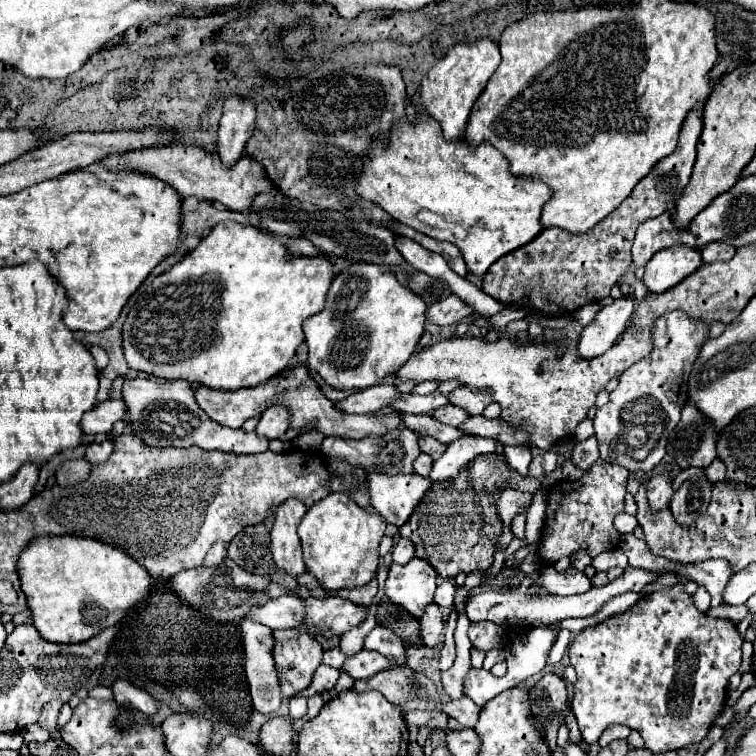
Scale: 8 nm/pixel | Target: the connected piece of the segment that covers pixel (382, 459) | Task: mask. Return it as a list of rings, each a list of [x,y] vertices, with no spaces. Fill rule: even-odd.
[[[401,427],[393,433],[383,435],[381,439],[353,441],[353,439],[341,439],[341,437],[327,437],[321,443],[321,451],[329,459],[345,459],[345,461],[349,461],[357,467],[363,467],[365,471],[369,469],[369,473],[385,473],[385,475],[412,474],[414,473],[413,462],[417,459],[417,455],[421,453],[417,441],[419,441],[417,433],[413,433],[407,427]]]

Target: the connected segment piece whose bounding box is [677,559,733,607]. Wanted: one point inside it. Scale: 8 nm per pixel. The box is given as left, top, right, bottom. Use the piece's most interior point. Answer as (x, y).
(714, 574)

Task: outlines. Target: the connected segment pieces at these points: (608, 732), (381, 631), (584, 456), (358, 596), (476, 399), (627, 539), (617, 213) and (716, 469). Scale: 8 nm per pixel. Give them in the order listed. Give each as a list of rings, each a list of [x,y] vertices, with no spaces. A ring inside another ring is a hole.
[[[611,725],[611,727],[607,727],[607,729],[603,731],[603,735],[599,737],[599,745],[605,747],[605,745],[609,745],[609,743],[615,741],[615,739],[627,739],[629,733],[631,733],[631,729],[625,727],[625,725]]]
[[[375,627],[367,637],[365,637],[365,649],[379,651],[385,657],[395,659],[399,665],[405,665],[405,647],[403,641],[391,633],[391,629],[385,627]]]
[[[591,435],[589,439],[585,441],[579,441],[575,443],[575,449],[573,449],[573,455],[571,455],[571,461],[577,469],[581,471],[587,471],[589,467],[593,467],[593,463],[599,459],[599,449],[597,449],[597,437]]]
[[[373,579],[369,585],[363,585],[363,587],[359,587],[359,589],[349,589],[349,593],[347,593],[349,601],[353,601],[353,603],[365,607],[365,609],[373,605],[375,595],[377,595],[377,581],[375,581],[375,579]]]
[[[459,387],[459,389],[451,391],[451,403],[467,409],[469,415],[481,415],[485,411],[485,407],[489,403],[493,403],[493,395],[487,389],[473,391],[473,389]]]
[[[633,533],[623,535],[621,549],[625,551],[631,567],[641,567],[645,571],[657,571],[657,573],[675,571],[675,569],[681,567],[681,563],[675,563],[675,561],[669,561],[669,559],[663,559],[663,557],[653,555],[649,551],[649,547],[645,545],[645,541],[633,537]]]
[[[695,107],[695,109],[691,109],[691,113],[687,115],[687,119],[683,121],[677,149],[669,157],[661,159],[655,165],[655,169],[645,179],[641,179],[639,185],[635,185],[633,193],[617,209],[613,209],[605,219],[601,219],[585,235],[571,235],[571,233],[567,233],[563,229],[557,229],[557,227],[543,229],[537,235],[537,239],[533,239],[525,247],[517,249],[517,253],[507,253],[505,257],[497,259],[493,267],[489,267],[489,271],[483,277],[483,291],[489,293],[491,297],[495,297],[497,301],[501,301],[503,305],[509,305],[509,307],[521,307],[521,309],[539,311],[539,313],[545,313],[549,309],[549,317],[571,315],[575,309],[579,311],[583,305],[597,303],[597,301],[609,297],[611,287],[633,265],[633,259],[631,259],[631,243],[633,243],[637,225],[643,223],[643,221],[647,221],[647,219],[651,219],[651,217],[657,217],[657,215],[665,213],[669,201],[679,199],[679,195],[683,193],[685,185],[689,183],[691,169],[693,169],[693,163],[695,163],[695,147],[697,147],[697,139],[701,135],[701,129],[703,129],[703,115],[701,115],[701,109]],[[525,255],[531,255],[533,257],[531,263],[525,261]]]
[[[715,459],[707,469],[705,469],[705,475],[709,477],[711,483],[719,483],[719,481],[725,481],[727,475],[725,475],[725,465],[721,459]]]

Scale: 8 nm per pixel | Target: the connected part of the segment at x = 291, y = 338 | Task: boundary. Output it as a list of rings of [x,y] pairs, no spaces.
[[[223,221],[213,227],[213,231],[201,239],[199,247],[195,247],[191,253],[187,253],[179,263],[175,263],[169,271],[161,273],[151,281],[151,285],[141,293],[135,301],[135,305],[129,309],[127,319],[123,323],[123,353],[131,369],[145,371],[159,379],[185,379],[189,383],[199,383],[209,389],[217,391],[233,391],[241,387],[255,387],[259,383],[265,383],[267,379],[275,377],[279,371],[287,369],[295,357],[295,349],[299,343],[303,343],[303,321],[315,313],[319,313],[325,307],[325,297],[333,281],[333,269],[329,261],[319,257],[289,257],[287,247],[277,239],[271,237],[267,231],[261,231],[251,225],[239,225],[235,221]]]

